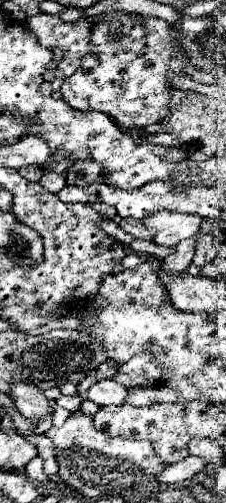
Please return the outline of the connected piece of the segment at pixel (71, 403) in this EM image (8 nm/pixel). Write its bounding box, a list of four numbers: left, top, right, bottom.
[56,396,82,412]

